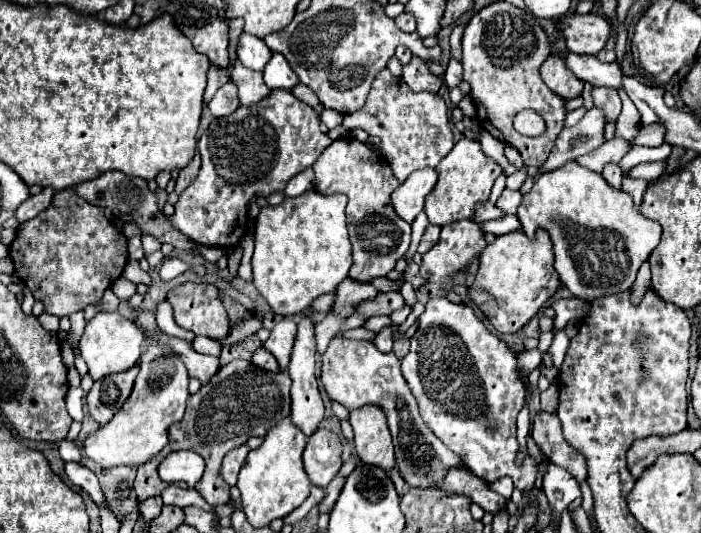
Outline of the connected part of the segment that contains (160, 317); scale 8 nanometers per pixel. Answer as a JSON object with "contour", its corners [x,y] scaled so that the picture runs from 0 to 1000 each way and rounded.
{"contour":[[[234,563],[225,570],[225,585],[223,585],[223,600],[225,600],[225,612],[240,627],[240,630],[251,630],[251,634],[262,634],[268,642],[274,642],[280,630],[271,623],[271,619],[260,619],[251,604],[248,604],[248,593],[245,593],[245,574]]]}

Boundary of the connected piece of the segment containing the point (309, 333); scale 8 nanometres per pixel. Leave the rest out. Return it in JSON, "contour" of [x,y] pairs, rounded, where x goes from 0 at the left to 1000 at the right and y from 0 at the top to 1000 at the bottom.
{"contour":[[[431,597],[425,608],[425,627],[422,642],[417,653],[417,672],[411,683],[411,698],[417,705],[417,777],[414,788],[419,792],[422,803],[428,803],[437,818],[445,818],[454,803],[454,795],[462,784],[462,754],[456,747],[451,702],[448,702],[448,664],[451,664],[451,630],[448,630],[448,608],[442,597]]]}

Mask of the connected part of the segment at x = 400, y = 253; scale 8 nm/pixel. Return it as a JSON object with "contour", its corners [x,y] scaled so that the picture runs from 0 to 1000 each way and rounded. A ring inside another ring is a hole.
{"contour":[[[491,259],[474,266],[445,311],[451,323],[451,360],[471,364],[494,364],[496,386],[496,432],[502,450],[505,495],[499,503],[499,522],[508,529],[531,529],[534,522],[553,518],[562,507],[565,492],[576,484],[585,462],[585,420],[576,417],[559,390],[556,364],[571,349],[562,334],[556,308],[519,266],[508,259]]]}

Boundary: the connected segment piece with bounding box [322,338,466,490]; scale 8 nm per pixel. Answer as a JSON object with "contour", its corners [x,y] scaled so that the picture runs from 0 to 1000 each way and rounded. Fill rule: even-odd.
{"contour":[[[474,634],[459,668],[459,720],[471,750],[485,754],[496,765],[496,773],[525,758],[545,765],[562,826],[565,874],[588,916],[616,916],[636,897],[639,882],[665,874],[659,859],[636,841],[631,826],[622,822],[608,799],[608,792],[602,792],[602,780],[596,777],[596,754],[591,754],[591,739],[585,739],[579,713],[573,709],[571,675],[562,668],[562,660],[548,664],[522,638]]]}

